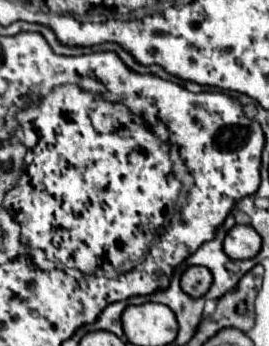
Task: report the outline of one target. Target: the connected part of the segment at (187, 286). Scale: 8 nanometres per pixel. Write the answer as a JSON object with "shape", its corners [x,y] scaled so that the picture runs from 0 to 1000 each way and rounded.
{"shape":[[[703,772],[673,801],[673,835],[710,858],[755,858],[784,818],[784,783],[762,772]]]}

